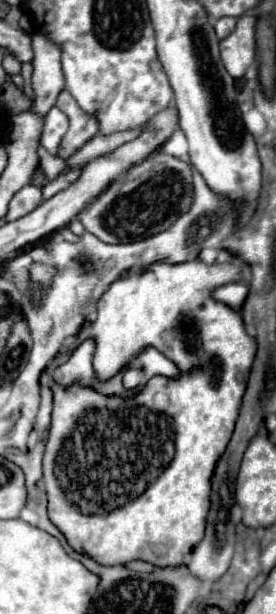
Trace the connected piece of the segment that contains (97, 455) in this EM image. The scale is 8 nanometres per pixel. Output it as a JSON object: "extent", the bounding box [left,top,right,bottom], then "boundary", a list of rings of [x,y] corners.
{"extent":[44,259,256,567],"boundary":[[[200,259],[186,261],[186,263],[156,261],[150,267],[146,267],[144,271],[128,273],[128,275],[116,279],[108,287],[108,291],[100,297],[98,317],[88,327],[88,335],[96,343],[94,369],[96,369],[98,379],[114,377],[116,369],[122,369],[130,359],[134,359],[134,355],[140,353],[142,347],[148,347],[148,345],[156,347],[158,351],[162,351],[162,355],[176,361],[178,369],[182,369],[182,375],[178,379],[152,377],[136,395],[126,397],[126,399],[124,397],[104,397],[98,391],[94,391],[92,387],[82,387],[78,383],[70,385],[70,387],[62,387],[62,385],[56,385],[56,383],[50,385],[52,391],[54,391],[54,411],[52,411],[50,437],[48,437],[46,453],[44,453],[44,483],[46,483],[46,493],[48,493],[48,515],[50,515],[50,521],[66,535],[66,539],[72,545],[74,551],[90,555],[92,559],[96,559],[102,565],[124,565],[132,559],[144,559],[144,561],[150,561],[158,567],[176,567],[176,565],[182,563],[184,553],[190,553],[192,547],[198,545],[200,539],[204,537],[206,515],[208,515],[208,509],[210,509],[210,477],[214,473],[216,461],[220,459],[220,455],[224,453],[224,449],[226,449],[226,445],[232,437],[234,423],[236,423],[238,411],[240,411],[240,401],[242,401],[242,395],[246,391],[250,367],[252,367],[252,361],[254,361],[254,355],[256,355],[256,339],[246,333],[242,317],[234,309],[230,309],[228,305],[224,305],[220,301],[214,301],[212,294],[220,285],[240,280],[241,275],[242,265],[238,261],[212,263],[212,265],[206,265]]]}

